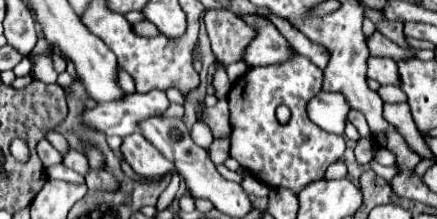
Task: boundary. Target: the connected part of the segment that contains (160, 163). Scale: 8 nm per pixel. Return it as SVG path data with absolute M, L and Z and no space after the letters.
M133 133L133 137L125 137L121 145L121 153L133 171L141 177L157 177L167 173L177 173L175 165L167 161L141 133Z

